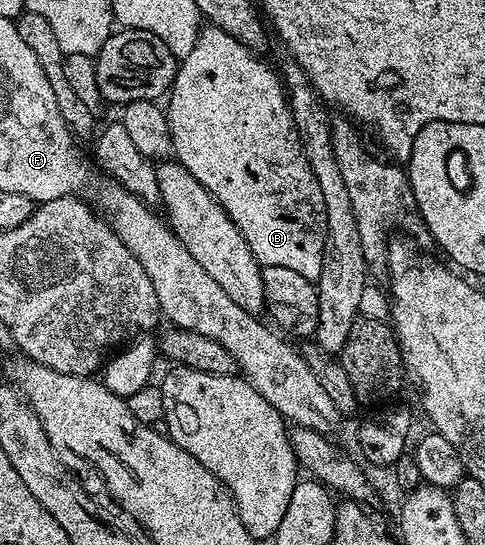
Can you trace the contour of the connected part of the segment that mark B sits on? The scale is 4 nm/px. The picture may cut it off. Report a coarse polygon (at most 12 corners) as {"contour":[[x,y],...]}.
{"contour":[[206,24],[173,157],[259,266],[322,274],[324,192],[284,83]]}

